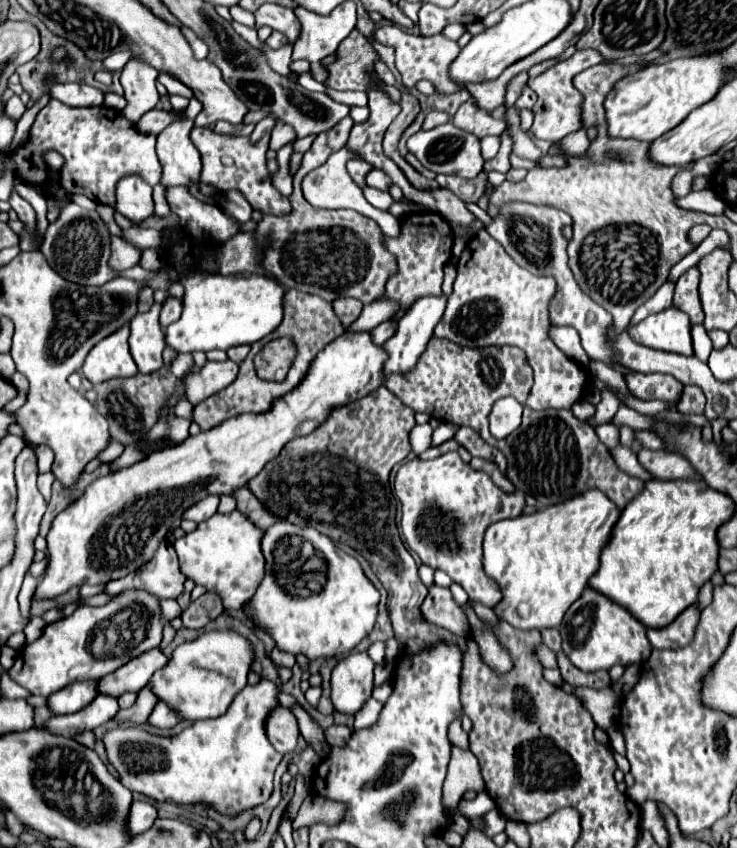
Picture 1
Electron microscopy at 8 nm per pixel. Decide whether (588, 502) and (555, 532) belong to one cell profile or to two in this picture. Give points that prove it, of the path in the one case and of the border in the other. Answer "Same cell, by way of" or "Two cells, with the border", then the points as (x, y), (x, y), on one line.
Same cell, by way of (566, 512)

